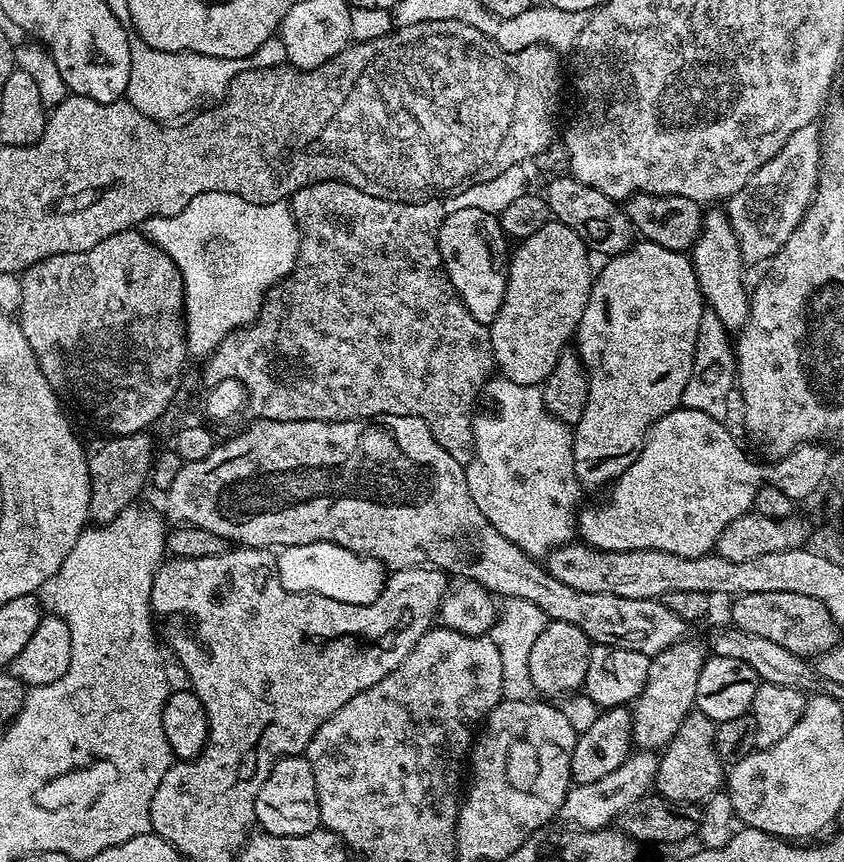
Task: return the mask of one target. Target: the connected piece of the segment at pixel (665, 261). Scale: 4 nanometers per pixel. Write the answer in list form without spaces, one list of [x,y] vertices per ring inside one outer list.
[[[641,239],[633,243],[622,254],[611,257],[604,269],[595,273],[590,298],[586,302],[586,310],[580,319],[580,325],[576,327],[574,337],[574,350],[580,355],[584,368],[588,371],[588,397],[586,398],[586,410],[582,410],[582,418],[574,425],[572,433],[574,450],[574,474],[581,489],[600,488],[611,485],[623,472],[638,458],[638,454],[644,449],[644,443],[652,429],[666,414],[670,414],[676,408],[681,407],[686,382],[690,382],[690,370],[694,362],[694,342],[698,342],[698,322],[702,322],[702,314],[706,311],[704,296],[698,286],[696,271],[691,259],[685,253],[666,250],[666,246],[658,246],[654,242]]]

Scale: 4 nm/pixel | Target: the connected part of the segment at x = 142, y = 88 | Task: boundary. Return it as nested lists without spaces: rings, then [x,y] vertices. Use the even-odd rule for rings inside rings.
[[[134,30],[129,31],[128,41],[132,57],[126,98],[139,112],[161,122],[179,121],[209,102],[219,101],[228,93],[230,82],[234,82],[238,74],[260,68],[279,68],[285,63],[284,47],[279,38],[262,42],[247,60],[214,58],[193,52],[163,52],[150,47]]]

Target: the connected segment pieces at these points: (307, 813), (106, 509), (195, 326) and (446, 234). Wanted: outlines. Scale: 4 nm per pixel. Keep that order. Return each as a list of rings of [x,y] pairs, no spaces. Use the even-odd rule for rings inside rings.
[[[307,755],[283,756],[270,770],[270,778],[262,782],[256,799],[255,823],[263,831],[279,836],[310,834],[321,827],[318,810],[318,790],[314,786],[314,770],[310,770]]]
[[[147,431],[125,432],[113,435],[100,449],[91,453],[90,470],[90,516],[97,525],[109,524],[122,510],[133,507],[148,480],[152,468],[152,440]]]
[[[221,192],[198,194],[198,198],[189,202],[186,210],[173,216],[152,216],[142,225],[142,231],[152,243],[158,245],[172,259],[174,266],[178,266],[178,270],[182,274],[182,282],[184,283],[184,336],[188,340],[189,357],[192,358],[196,358],[196,356],[211,357],[212,352],[228,335],[232,332],[239,332],[241,328],[247,328],[259,316],[260,307],[264,304],[264,297],[267,296],[268,291],[291,274],[300,249],[300,228],[296,225],[296,219],[292,217],[292,209],[287,203],[255,204],[254,202],[246,202],[246,198],[238,198],[238,194],[222,194]]]
[[[456,209],[445,215],[438,234],[438,250],[454,290],[479,324],[491,325],[502,306],[508,281],[510,241],[495,215],[476,209]]]

